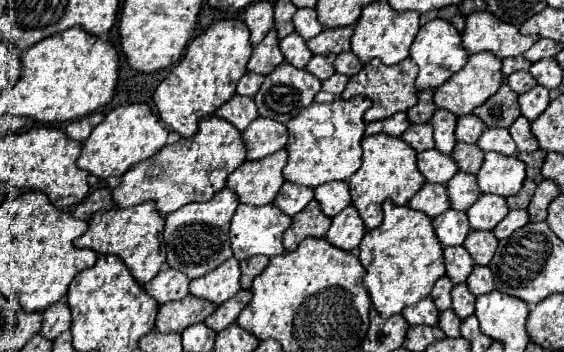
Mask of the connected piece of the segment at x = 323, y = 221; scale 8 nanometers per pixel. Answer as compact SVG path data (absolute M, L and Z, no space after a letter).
M312 200L304 210L292 216L292 226L284 232L284 248L296 250L296 246L308 236L316 236L316 238L326 236L330 222L332 218L322 212L320 202Z

